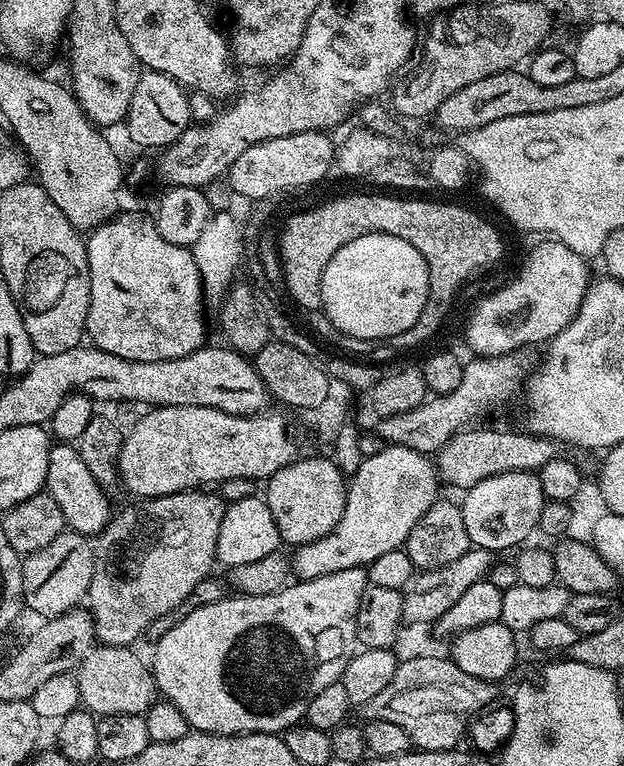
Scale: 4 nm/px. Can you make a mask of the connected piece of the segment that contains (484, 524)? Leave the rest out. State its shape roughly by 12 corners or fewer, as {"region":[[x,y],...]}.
{"region":[[534,472],[467,489],[469,545],[494,554],[537,531],[545,502]]}

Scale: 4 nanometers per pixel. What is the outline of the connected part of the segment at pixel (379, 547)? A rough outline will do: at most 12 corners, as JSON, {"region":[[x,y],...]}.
{"region":[[401,444],[365,456],[338,526],[291,553],[313,580],[403,548],[442,488]]}

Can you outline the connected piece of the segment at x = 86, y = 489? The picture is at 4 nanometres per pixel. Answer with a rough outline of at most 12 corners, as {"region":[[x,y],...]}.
{"region":[[75,443],[49,447],[44,488],[65,525],[99,536],[114,515]]}

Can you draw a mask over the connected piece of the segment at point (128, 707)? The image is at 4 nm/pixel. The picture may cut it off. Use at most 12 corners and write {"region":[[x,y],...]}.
{"region":[[93,647],[75,669],[93,716],[147,713],[158,700],[135,647]]}

